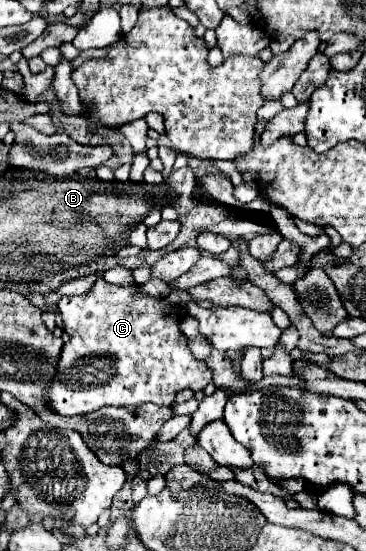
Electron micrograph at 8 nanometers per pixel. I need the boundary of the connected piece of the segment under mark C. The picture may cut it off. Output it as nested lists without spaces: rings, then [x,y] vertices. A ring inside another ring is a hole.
[[[97,280],[83,296],[61,298],[59,312],[65,320],[65,332],[71,340],[61,348],[59,366],[55,378],[45,394],[45,406],[61,416],[83,416],[103,406],[137,406],[153,402],[159,406],[171,406],[177,392],[189,388],[193,392],[203,390],[211,382],[211,370],[203,366],[187,350],[183,334],[179,334],[179,318],[183,316],[177,304],[167,304],[161,298],[137,294],[139,286],[115,286]]]

